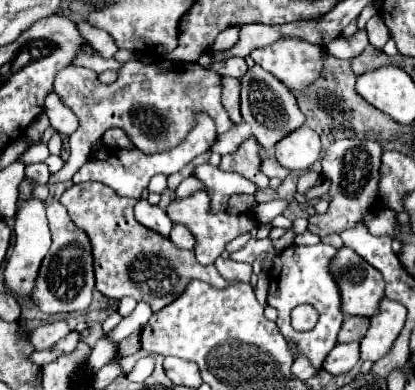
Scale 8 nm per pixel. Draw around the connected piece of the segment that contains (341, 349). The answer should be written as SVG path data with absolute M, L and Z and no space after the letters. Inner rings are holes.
M349 342L349 344L337 344L325 358L323 368L333 374L347 374L355 364L359 362L359 344L357 342Z

